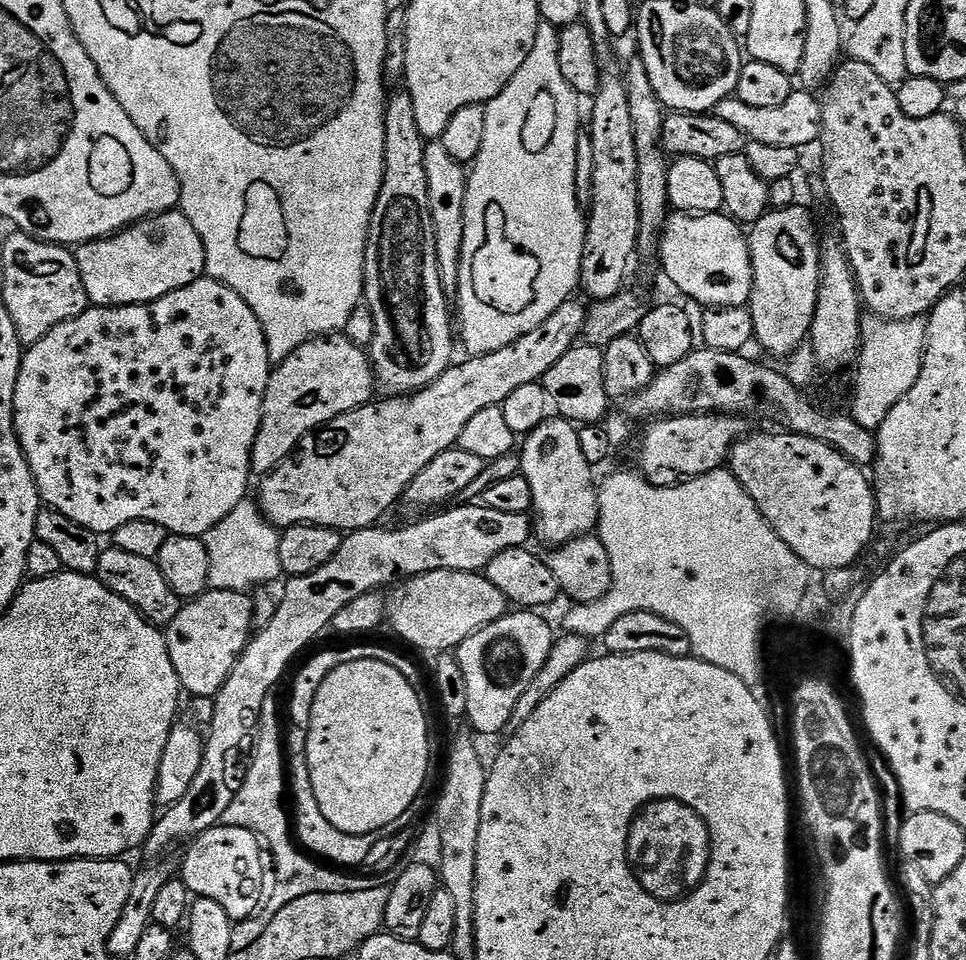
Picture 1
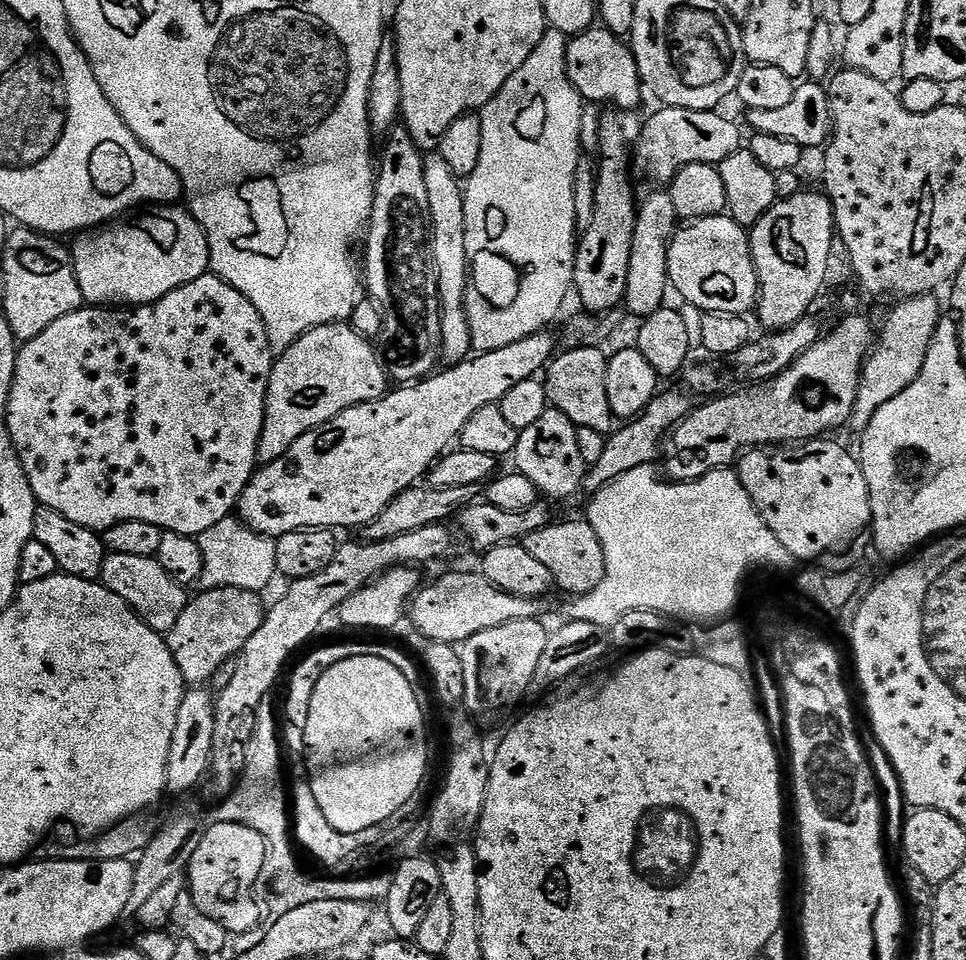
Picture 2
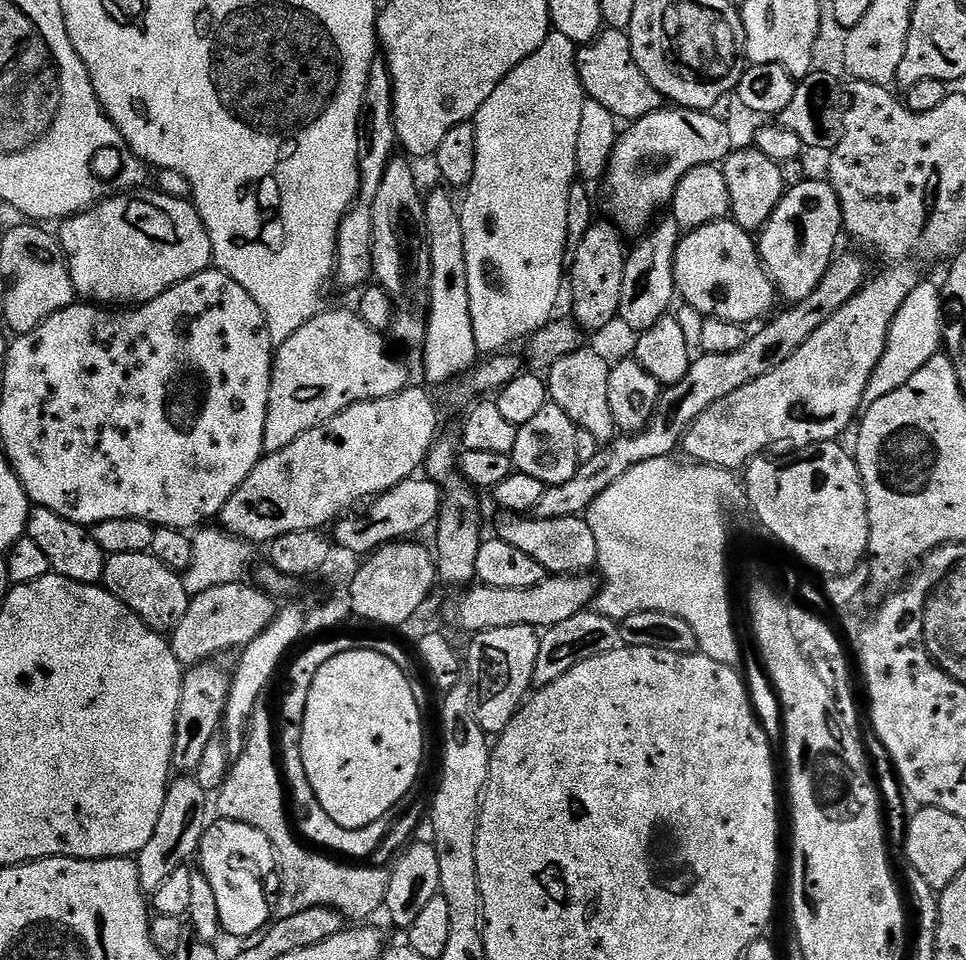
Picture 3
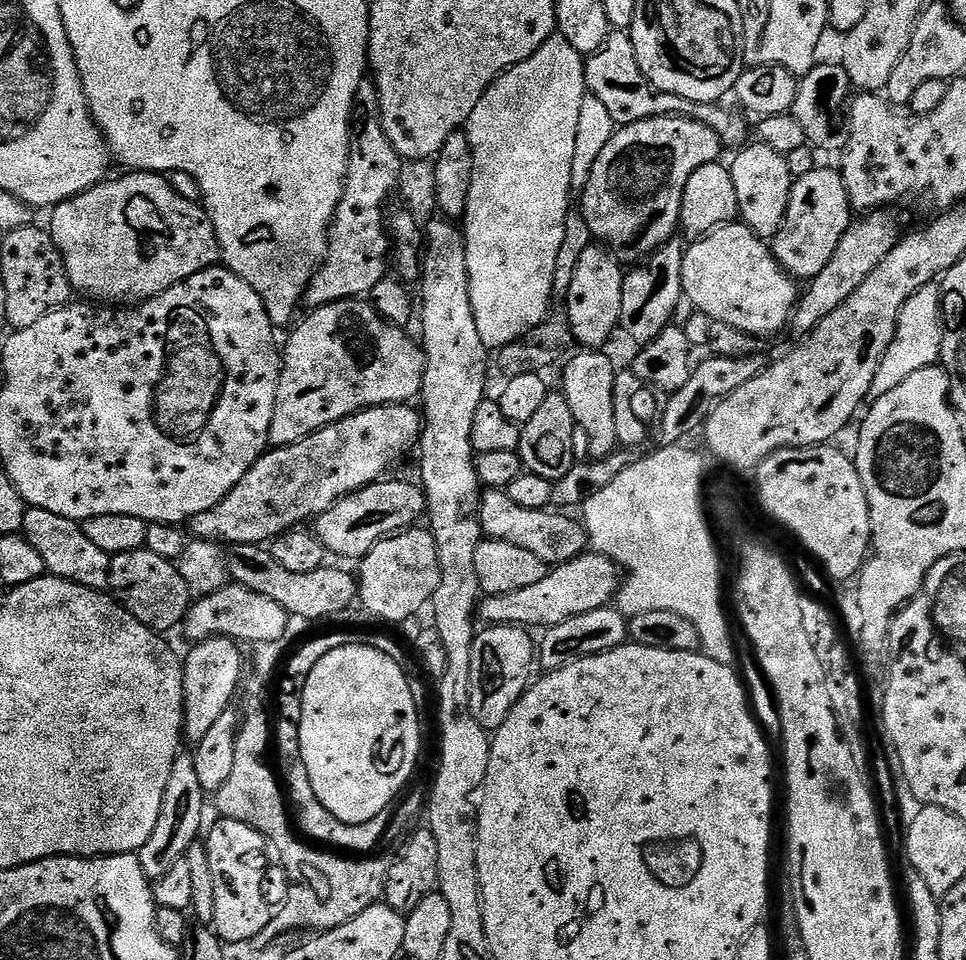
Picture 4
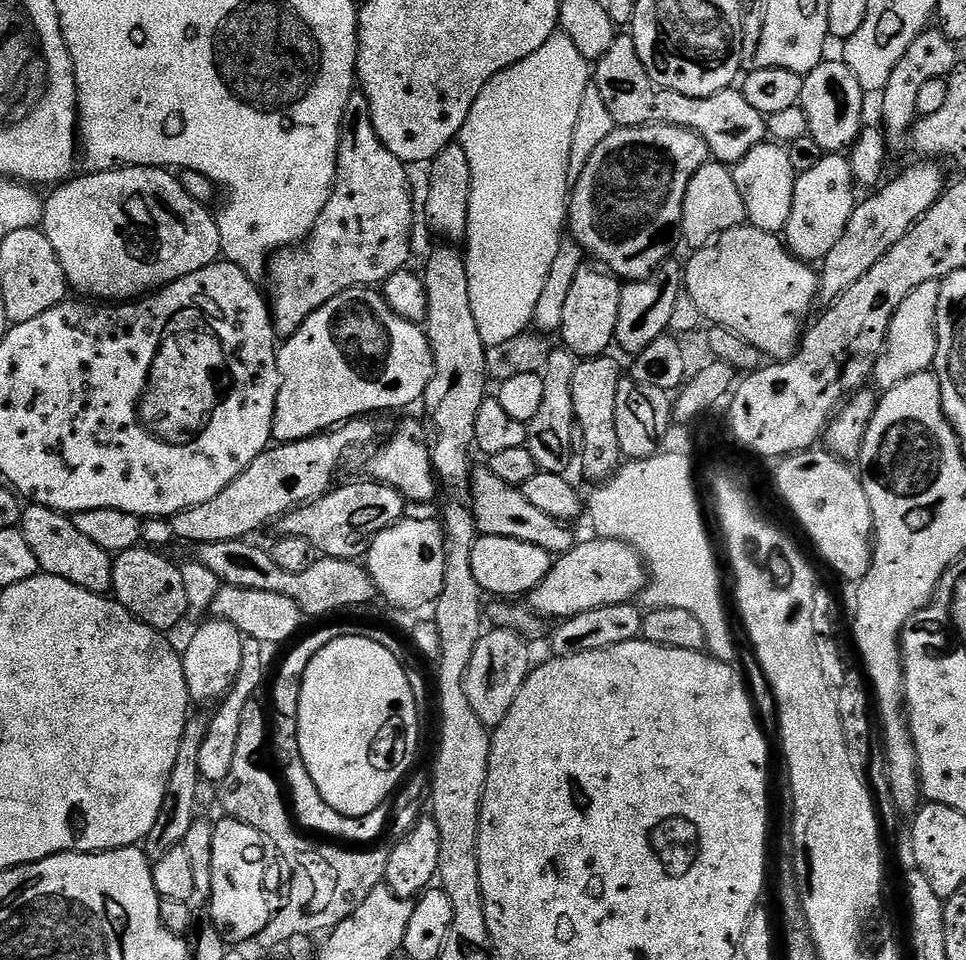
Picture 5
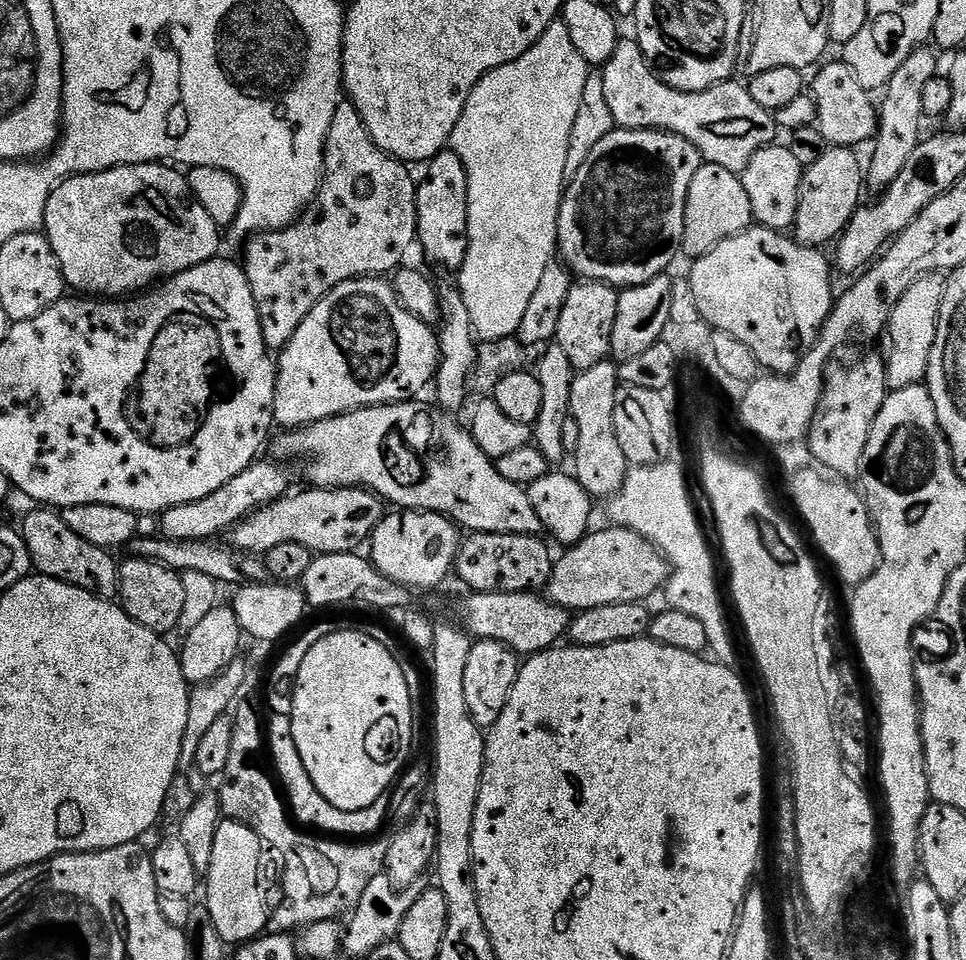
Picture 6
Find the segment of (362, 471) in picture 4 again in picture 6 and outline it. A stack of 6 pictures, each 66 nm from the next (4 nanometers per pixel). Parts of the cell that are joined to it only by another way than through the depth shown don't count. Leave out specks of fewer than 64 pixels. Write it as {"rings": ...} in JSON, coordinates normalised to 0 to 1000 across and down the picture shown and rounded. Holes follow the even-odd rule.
{"rings":[[[281,478],[272,479],[260,483],[251,494],[246,494],[246,498],[238,498],[234,506],[226,506],[222,515],[213,515],[213,519],[205,519],[205,523],[193,523],[188,527],[180,527],[165,534],[165,557],[180,565],[218,564],[219,558],[228,558],[232,553],[233,557],[243,550],[260,533],[266,533],[276,525],[282,525],[293,517],[299,516],[298,492],[294,489],[297,486]]]}

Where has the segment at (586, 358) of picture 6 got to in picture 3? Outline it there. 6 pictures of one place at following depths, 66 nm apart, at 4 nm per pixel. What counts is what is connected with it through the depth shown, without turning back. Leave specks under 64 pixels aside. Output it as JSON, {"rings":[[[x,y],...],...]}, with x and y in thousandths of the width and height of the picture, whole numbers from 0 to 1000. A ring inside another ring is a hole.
{"rings":[[[628,227],[618,228],[607,240],[607,248],[595,255],[596,268],[590,271],[590,300],[592,296],[592,324],[590,329],[600,339],[606,347],[614,348],[630,339],[631,334],[642,328],[642,316],[644,315],[644,285],[648,281],[648,253],[647,247],[641,238]]]}

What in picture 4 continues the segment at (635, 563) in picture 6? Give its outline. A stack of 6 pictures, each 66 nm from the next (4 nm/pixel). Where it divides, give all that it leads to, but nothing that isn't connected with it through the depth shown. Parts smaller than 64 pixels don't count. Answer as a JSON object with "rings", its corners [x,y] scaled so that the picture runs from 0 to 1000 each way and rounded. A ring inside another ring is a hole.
{"rings":[[[609,573],[590,585],[575,589],[561,606],[532,615],[529,619],[501,621],[495,630],[495,642],[505,652],[533,652],[543,656],[559,653],[559,656],[566,656],[598,640],[630,632],[637,626],[643,607],[644,596],[640,589],[622,575]]]}

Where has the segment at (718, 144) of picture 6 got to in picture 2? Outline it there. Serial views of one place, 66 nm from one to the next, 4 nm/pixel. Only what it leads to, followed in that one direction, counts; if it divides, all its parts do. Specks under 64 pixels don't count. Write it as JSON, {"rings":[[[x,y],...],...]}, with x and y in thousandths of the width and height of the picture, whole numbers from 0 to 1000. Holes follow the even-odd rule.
{"rings":[[[614,27],[589,41],[586,52],[586,77],[600,103],[617,110],[658,113],[663,103],[669,100],[669,93],[653,49],[624,27]]]}

